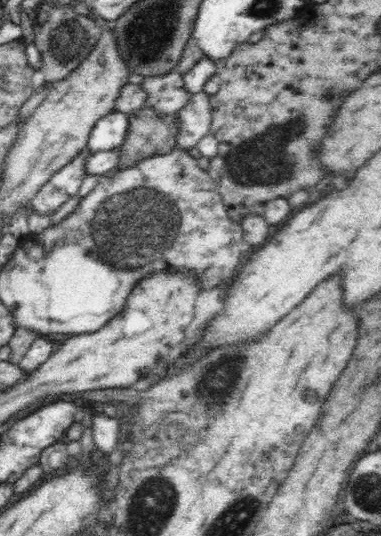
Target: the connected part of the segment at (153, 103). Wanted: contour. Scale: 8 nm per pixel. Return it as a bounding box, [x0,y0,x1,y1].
[140,70,191,118]

